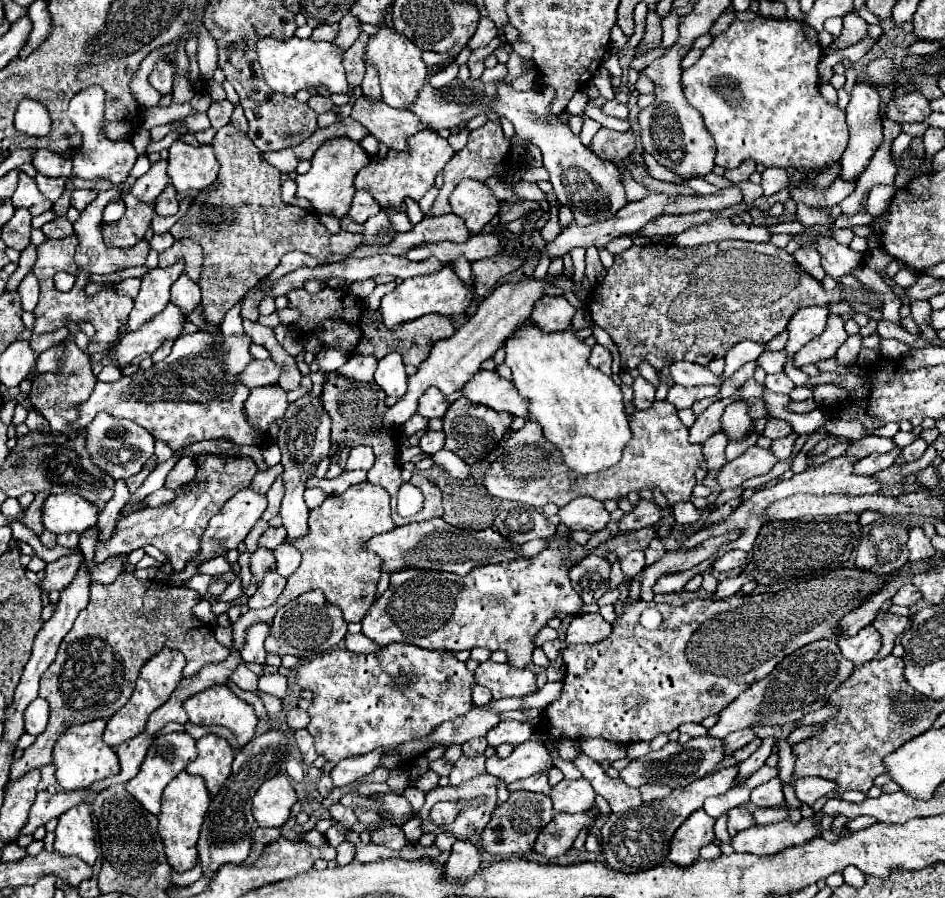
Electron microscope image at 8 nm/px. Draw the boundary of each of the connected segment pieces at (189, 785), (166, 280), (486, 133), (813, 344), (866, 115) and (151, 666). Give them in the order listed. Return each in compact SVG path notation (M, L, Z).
M180 773L166 789L162 795L162 813L158 817L158 833L164 843L164 853L168 865L172 865L174 871L182 873L192 869L198 863L196 855L196 841L200 835L200 825L204 821L204 815L210 805L210 793L204 785L202 777L190 775L190 773Z
M184 261L168 269L152 269L146 277L142 277L142 287L138 297L134 299L134 309L128 319L128 329L138 329L144 321L150 321L154 315L164 311L170 299L172 283L184 273Z
M488 121L484 127L480 127L478 131L470 131L470 137L468 137L468 145L460 151L456 151L456 155L448 161L448 165L444 167L444 185L436 197L436 201L432 203L432 209L430 209L430 215L432 217L438 217L438 215L446 215L450 211L450 205L448 205L448 195L456 189L456 185L470 177L470 179L478 179L478 181L486 181L490 179L492 175L496 175L496 165L504 163L512 153L512 143L504 137L502 133L502 127L500 123L496 121Z
M832 315L826 321L826 329L822 335L814 337L810 343L806 343L796 355L794 355L794 365L802 367L808 363L816 363L828 357L834 357L838 347L846 341L846 331L844 331L844 319L840 315Z
M856 79L852 93L850 93L850 103L846 107L846 121L850 127L850 141L848 147L840 159L842 163L842 179L858 179L858 175L868 167L872 155L876 153L878 145L882 143L882 125L876 121L880 113L880 95L876 87L868 79Z
M162 649L158 655L154 655L150 661L144 663L144 667L140 669L140 677L136 681L134 693L128 699L128 703L114 713L108 719L106 731L104 731L104 743L110 747L118 747L124 741L140 735L146 729L146 721L150 717L150 713L154 713L160 705L164 705L168 701L168 697L174 693L174 689L178 687L178 683L182 681L182 669L186 665L186 659L182 653L176 653L172 649Z

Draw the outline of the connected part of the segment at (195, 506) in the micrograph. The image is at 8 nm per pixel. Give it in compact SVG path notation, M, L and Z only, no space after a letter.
M198 455L196 457L196 477L178 489L176 497L160 505L158 509L140 509L126 517L120 517L116 523L116 529L108 541L98 541L94 551L94 561L102 563L108 557L114 555L128 555L134 549L140 549L144 545L158 547L168 561L172 563L174 571L184 569L184 565L196 557L192 553L198 553L200 549L200 537L216 509L222 509L222 505L236 495L238 491L250 487L254 475L258 473L254 461L250 457L226 457L226 455Z

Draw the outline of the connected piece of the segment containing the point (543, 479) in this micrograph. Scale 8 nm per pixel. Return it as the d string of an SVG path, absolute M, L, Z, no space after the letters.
M654 401L650 409L632 413L630 429L632 441L622 453L622 461L604 473L584 477L580 473L572 473L572 469L560 461L560 453L548 445L546 437L540 433L540 425L536 425L534 419L526 421L524 429L518 431L516 453L510 451L502 455L502 463L496 461L488 469L484 485L492 495L500 499L528 503L532 507L544 507L546 503L564 507L576 497L592 497L598 501L620 499L630 491L640 491L644 487L660 487L668 499L668 505L690 501L692 489L696 485L694 471L700 467L700 461L704 461L704 457L702 447L688 441L688 427L684 427L684 423L678 419L676 407L668 401Z

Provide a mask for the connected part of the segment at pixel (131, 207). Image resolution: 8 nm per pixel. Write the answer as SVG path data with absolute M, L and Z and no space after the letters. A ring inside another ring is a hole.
M132 193L124 195L124 205L126 211L120 221L102 223L104 243L108 247L120 247L120 249L134 247L140 239L144 239L144 233L154 217L154 209L150 205L144 205L142 201L136 201Z

